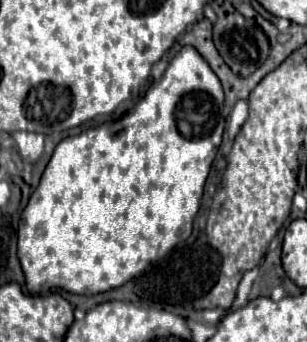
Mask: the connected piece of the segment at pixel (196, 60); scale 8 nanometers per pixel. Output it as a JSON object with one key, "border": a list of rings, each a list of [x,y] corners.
{"border":[[[185,45],[159,81],[121,119],[63,139],[19,221],[19,261],[29,293],[65,289],[95,295],[121,287],[191,235],[203,185],[225,129],[223,87],[195,47]]]}

